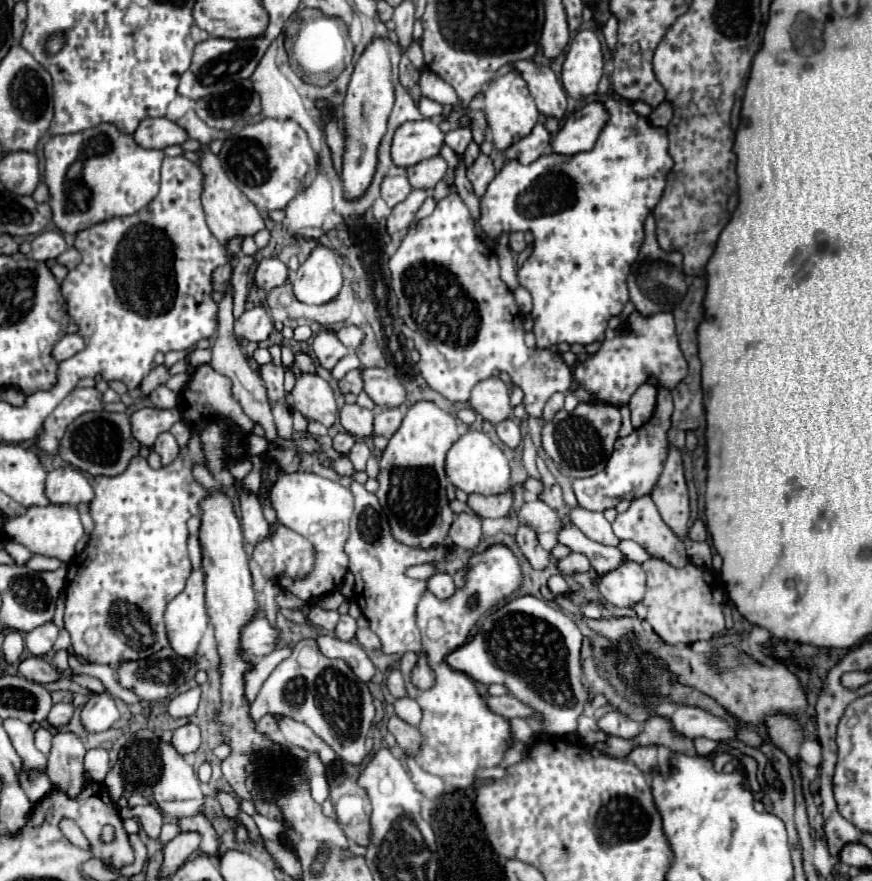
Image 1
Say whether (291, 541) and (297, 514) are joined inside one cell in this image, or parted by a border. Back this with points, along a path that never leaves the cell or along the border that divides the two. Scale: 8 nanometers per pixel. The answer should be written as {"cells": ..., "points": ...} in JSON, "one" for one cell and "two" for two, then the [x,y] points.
{"cells":"two","points":[[272,503],[273,508],[276,510],[278,521],[287,526],[287,528],[298,532],[307,540],[310,540],[315,549],[315,556]]}

